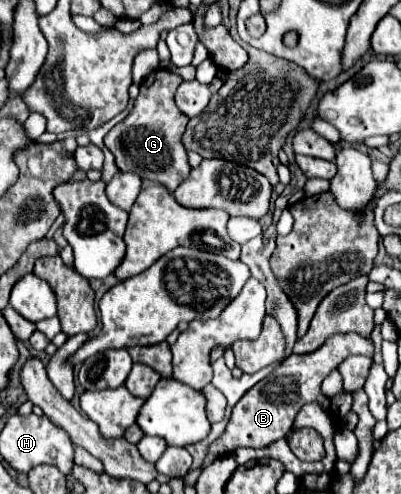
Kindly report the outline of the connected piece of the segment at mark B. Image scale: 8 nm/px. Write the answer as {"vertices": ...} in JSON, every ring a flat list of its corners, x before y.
{"vertices":[[359,333,331,335,323,343,323,347,319,347,317,351,307,353,307,355,291,353,279,367,275,367,275,371,271,375,267,375,263,381,259,381,255,387,251,387,239,399,239,403,233,407,225,433,215,443,211,443,205,465,209,465,217,457,229,455,237,447,265,447,277,439,287,439,289,445,293,447,293,453,301,461,321,461,323,437,319,437,319,433,315,433,313,429,295,429,293,427,295,415,299,413,299,409,305,403,315,401,321,395,319,393,321,381,333,369,337,369,347,357,351,357,351,355,373,357,373,353,375,353,375,345,373,345,371,337,363,337]]}

